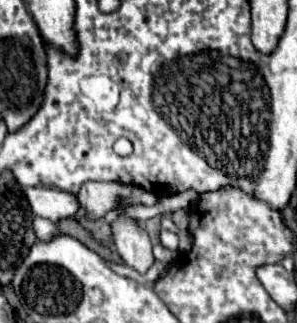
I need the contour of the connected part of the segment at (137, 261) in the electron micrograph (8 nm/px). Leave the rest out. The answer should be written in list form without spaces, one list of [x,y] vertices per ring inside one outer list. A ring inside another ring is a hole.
[[[119,217],[111,223],[111,229],[115,235],[117,253],[121,255],[123,263],[139,273],[149,271],[149,267],[155,263],[155,257],[147,233],[129,217]]]

